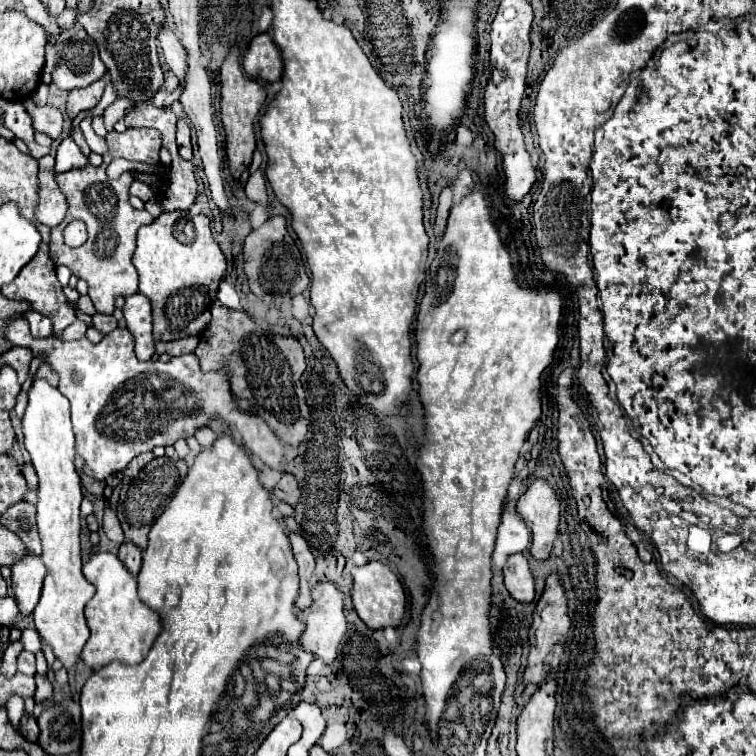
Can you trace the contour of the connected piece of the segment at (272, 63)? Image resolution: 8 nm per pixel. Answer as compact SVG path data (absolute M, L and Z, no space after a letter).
M268 32L258 34L250 40L250 44L244 52L244 58L242 58L242 66L244 66L246 74L250 74L254 78L258 76L266 82L278 82L282 78L284 58Z

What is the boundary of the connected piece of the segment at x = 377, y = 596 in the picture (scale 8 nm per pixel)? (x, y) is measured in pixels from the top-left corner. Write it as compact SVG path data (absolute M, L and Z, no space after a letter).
M368 562L360 568L354 568L352 578L354 578L352 602L358 616L366 622L366 626L372 630L382 630L386 626L398 628L406 612L406 594L398 576L382 562Z

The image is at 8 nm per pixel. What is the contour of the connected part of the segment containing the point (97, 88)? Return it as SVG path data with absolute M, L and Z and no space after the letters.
M98 80L86 88L78 88L78 90L72 90L68 94L68 102L66 102L66 112L70 118L76 118L82 110L90 110L94 108L100 98L102 98L102 92L104 92L104 80Z

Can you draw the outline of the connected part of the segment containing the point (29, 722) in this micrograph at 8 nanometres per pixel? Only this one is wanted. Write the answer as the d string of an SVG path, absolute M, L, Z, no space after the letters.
M24 716L22 722L20 722L20 730L22 730L22 734L24 734L26 740L30 740L30 742L38 742L40 728L38 728L38 722L34 720L34 716Z

